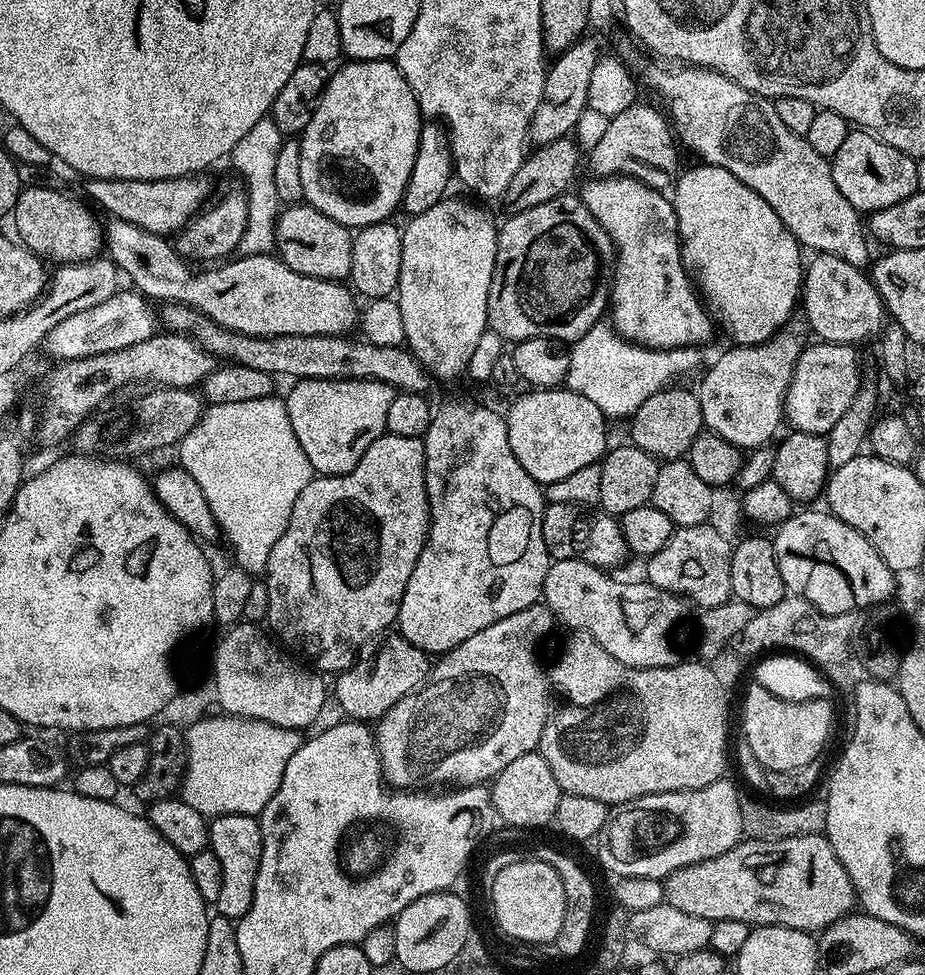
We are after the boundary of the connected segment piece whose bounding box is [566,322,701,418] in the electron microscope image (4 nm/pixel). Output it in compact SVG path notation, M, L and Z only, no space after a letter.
M601 322L595 324L582 338L571 345L568 357L570 366L568 367L568 379L566 386L571 392L582 394L582 398L590 398L598 410L604 412L605 417L625 416L631 418L642 402L645 402L651 395L658 394L667 389L669 385L679 376L684 376L687 372L692 372L700 364L701 349L696 346L686 348L643 348L638 344L631 344L628 340L623 340L617 334L611 323Z

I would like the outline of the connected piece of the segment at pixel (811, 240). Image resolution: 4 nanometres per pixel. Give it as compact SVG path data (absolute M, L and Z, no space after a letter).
M660 66L648 72L648 80L652 88L668 103L667 115L674 125L675 135L679 143L684 144L692 152L700 155L705 164L722 166L722 170L730 170L734 178L738 178L750 190L754 190L782 218L782 222L794 234L796 241L805 249L813 248L813 253L834 254L850 266L864 270L869 267L868 244L870 240L862 231L862 220L855 208L842 198L838 186L834 186L834 174L829 157L818 154L814 146L810 146L807 138L786 130L786 125L774 114L772 100L754 94L738 82L726 78L720 72L710 68L695 66Z

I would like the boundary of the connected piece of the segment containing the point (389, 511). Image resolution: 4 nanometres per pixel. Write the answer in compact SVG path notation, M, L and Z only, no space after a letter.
M379 436L370 442L354 470L341 476L313 478L306 490L298 494L286 530L274 542L274 550L270 550L266 624L276 631L275 639L297 648L301 657L309 656L311 667L321 673L339 674L352 667L367 640L374 639L379 632L387 633L387 628L396 624L406 582L410 582L410 574L414 574L414 566L428 540L429 523L424 441L419 436Z

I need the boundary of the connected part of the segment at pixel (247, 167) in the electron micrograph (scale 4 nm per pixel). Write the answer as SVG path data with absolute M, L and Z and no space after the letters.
M267 116L259 119L253 129L234 146L234 150L229 152L228 162L246 177L244 188L248 198L247 226L240 239L238 250L241 255L267 254L275 249L276 219L282 210L278 190L275 189L275 161L283 141L284 137L277 124Z

